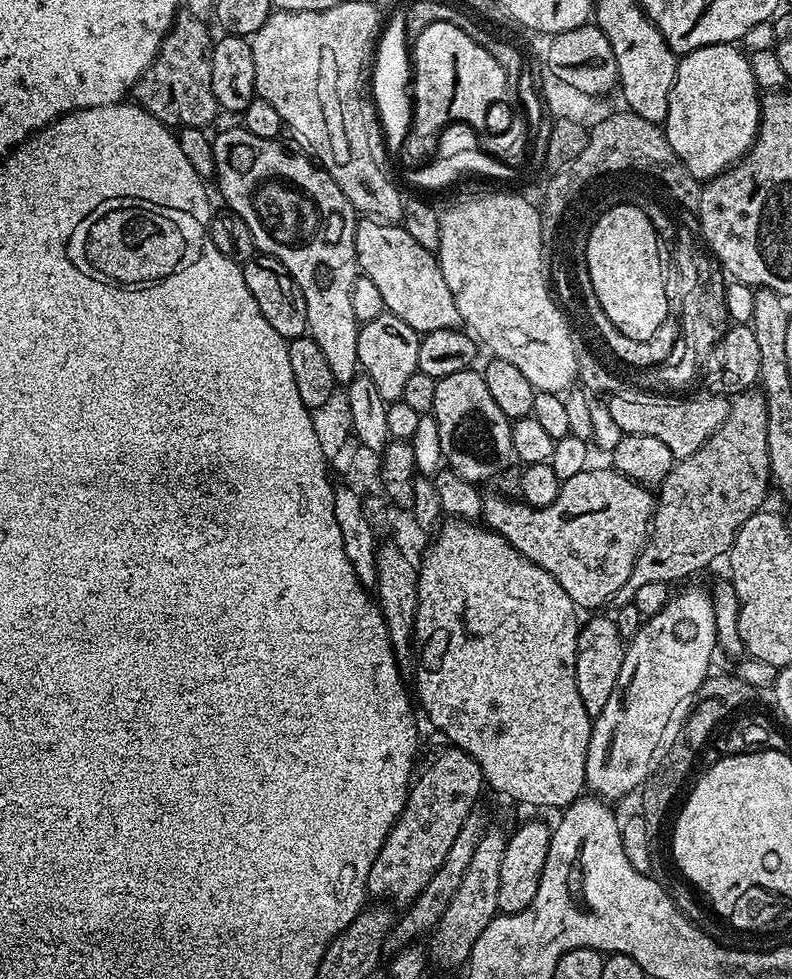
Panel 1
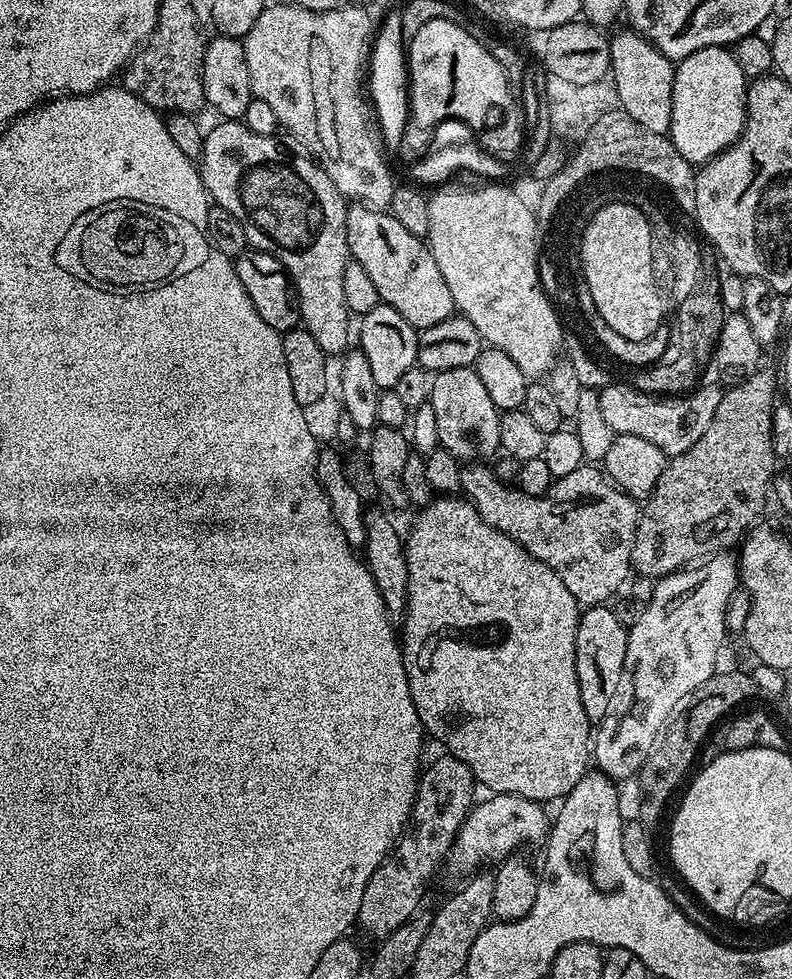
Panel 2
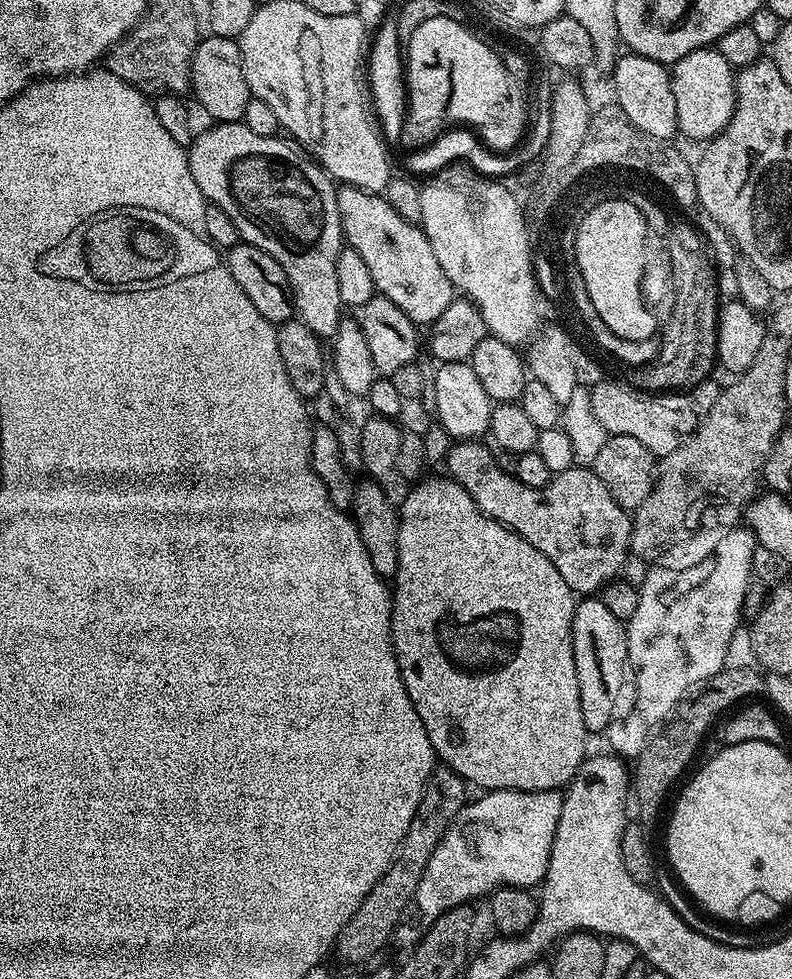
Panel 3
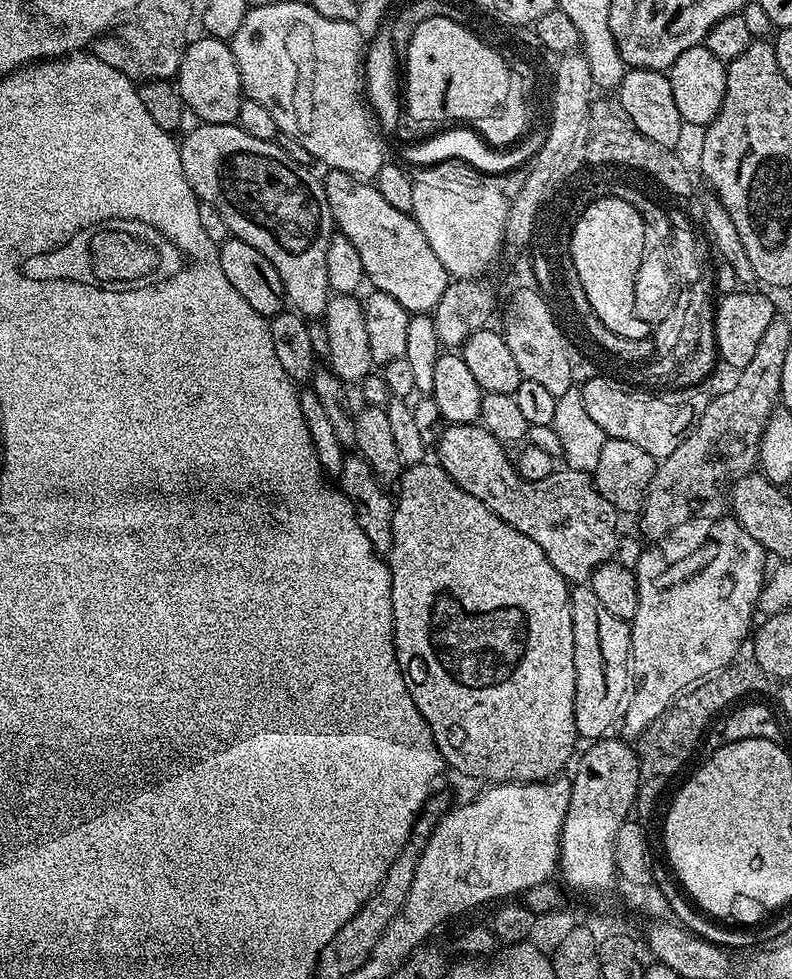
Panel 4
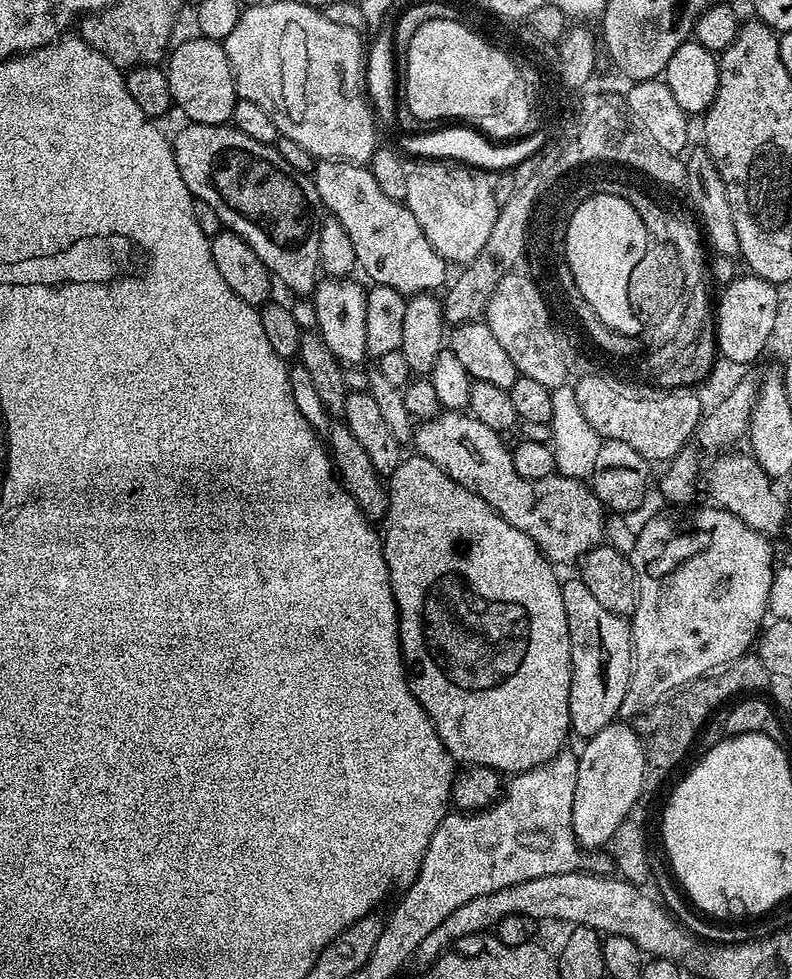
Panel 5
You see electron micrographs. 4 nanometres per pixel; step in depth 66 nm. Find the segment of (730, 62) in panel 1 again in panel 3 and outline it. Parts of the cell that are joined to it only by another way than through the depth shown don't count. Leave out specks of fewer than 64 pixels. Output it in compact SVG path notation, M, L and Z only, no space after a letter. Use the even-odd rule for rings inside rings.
M715 47L699 48L671 65L670 79L674 90L674 106L678 110L676 127L679 135L707 142L727 126L736 105L736 72Z

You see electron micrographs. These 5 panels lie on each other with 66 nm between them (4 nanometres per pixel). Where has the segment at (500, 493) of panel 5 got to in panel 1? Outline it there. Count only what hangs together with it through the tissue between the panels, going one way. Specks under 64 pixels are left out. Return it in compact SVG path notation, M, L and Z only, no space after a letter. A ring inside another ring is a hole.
M592 466L574 474L574 478L563 481L558 498L554 498L554 502L545 508L531 508L519 498L507 500L504 496L485 495L482 520L493 532L506 538L514 550L530 558L530 562L542 566L542 570L546 570L546 574L550 574L554 582L558 582L558 586L570 594L577 609L600 610L604 603L607 605L611 601L618 586L630 578L630 570L634 570L634 562L648 538L653 511L653 493L643 484L635 484L611 466Z

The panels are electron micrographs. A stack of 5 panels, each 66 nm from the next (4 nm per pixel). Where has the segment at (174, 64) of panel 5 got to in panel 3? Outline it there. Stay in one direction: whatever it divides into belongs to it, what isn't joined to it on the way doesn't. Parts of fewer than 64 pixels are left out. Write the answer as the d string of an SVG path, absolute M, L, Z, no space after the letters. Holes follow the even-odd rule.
M208 34L197 44L196 52L192 55L190 92L191 95L196 95L196 100L204 107L205 114L213 116L213 121L222 124L243 121L250 93L246 86L246 78L242 74L240 45L233 37Z

